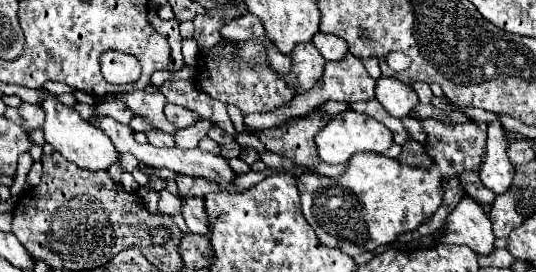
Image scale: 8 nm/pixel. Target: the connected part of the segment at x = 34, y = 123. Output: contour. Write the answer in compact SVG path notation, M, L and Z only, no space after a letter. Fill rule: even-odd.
M20 103L18 107L20 119L22 119L22 129L30 135L32 131L40 129L44 123L44 111L40 105L32 105L32 103Z

